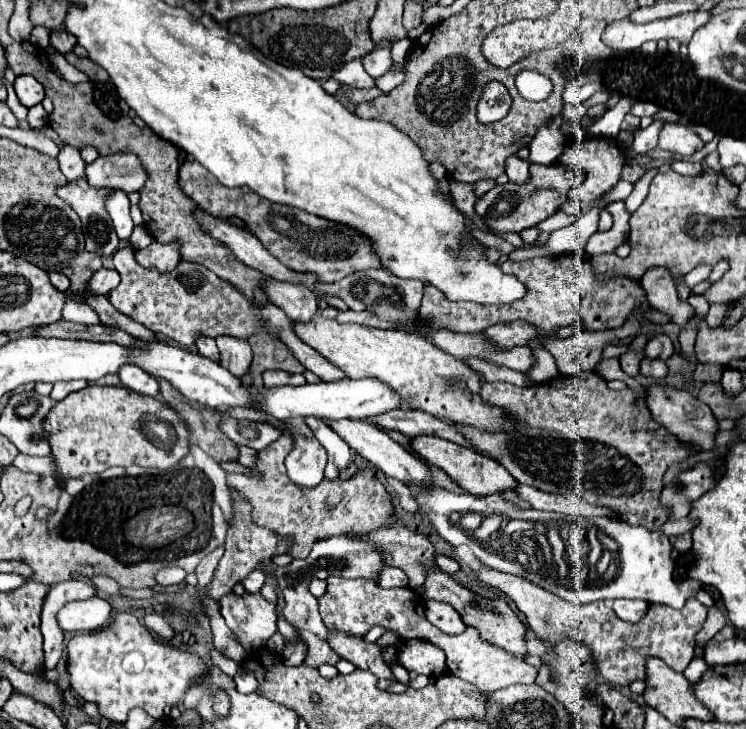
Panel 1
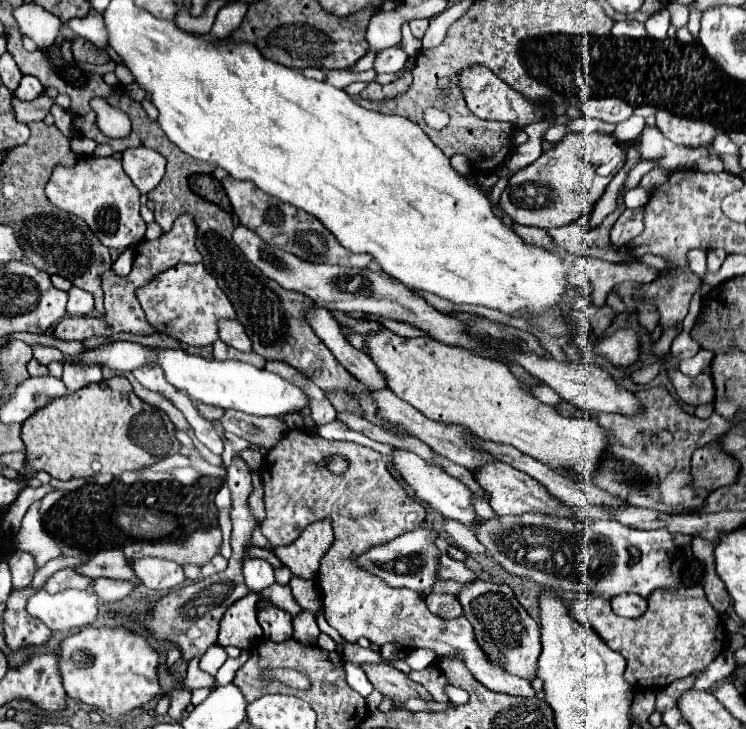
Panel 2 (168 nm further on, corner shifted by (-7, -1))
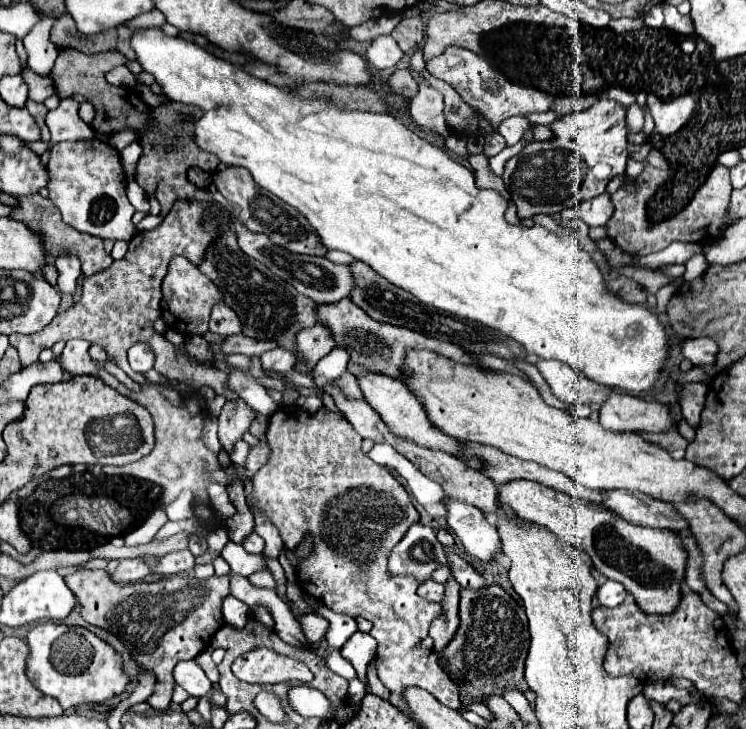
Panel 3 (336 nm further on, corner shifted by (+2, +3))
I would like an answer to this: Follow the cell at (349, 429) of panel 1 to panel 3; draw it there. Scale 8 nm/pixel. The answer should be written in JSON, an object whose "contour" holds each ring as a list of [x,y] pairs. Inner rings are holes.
{"contour":[[[452,496],[444,498],[444,508],[448,512],[446,522],[450,530],[460,538],[464,548],[480,560],[492,560],[500,548],[496,526],[490,524],[478,508]]]}

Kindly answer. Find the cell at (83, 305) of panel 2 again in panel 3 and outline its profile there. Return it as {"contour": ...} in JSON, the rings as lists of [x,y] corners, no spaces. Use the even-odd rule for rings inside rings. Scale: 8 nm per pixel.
{"contour":[[[60,256],[56,258],[56,268],[60,272],[58,276],[58,290],[62,294],[74,294],[80,280],[80,264],[76,256]]]}

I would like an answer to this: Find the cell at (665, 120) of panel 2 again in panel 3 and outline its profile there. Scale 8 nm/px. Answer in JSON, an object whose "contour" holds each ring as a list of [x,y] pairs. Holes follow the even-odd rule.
{"contour":[[[648,94],[648,108],[656,124],[656,132],[660,136],[676,134],[696,110],[698,94],[684,94],[672,100],[660,100],[656,94]]]}

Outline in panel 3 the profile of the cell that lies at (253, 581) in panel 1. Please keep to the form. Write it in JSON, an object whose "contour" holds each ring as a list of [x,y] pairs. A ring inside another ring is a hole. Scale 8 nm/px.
{"contour":[[[252,532],[252,534],[242,542],[242,546],[244,546],[244,550],[246,550],[246,552],[250,552],[250,554],[262,554],[264,540],[262,540],[256,532]]]}

